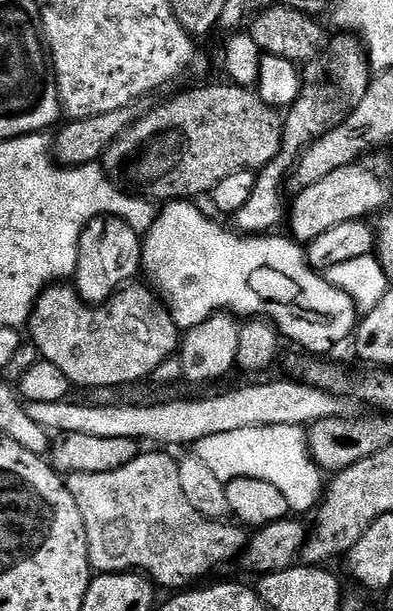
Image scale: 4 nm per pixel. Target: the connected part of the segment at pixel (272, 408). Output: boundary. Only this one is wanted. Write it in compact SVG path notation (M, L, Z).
M297 379L297 381L273 381L270 385L243 385L239 389L231 389L227 393L219 393L215 397L203 397L199 401L167 401L163 405L153 405L154 403L114 403L111 405L99 405L90 403L90 405L76 405L73 399L66 399L64 401L56 401L55 403L35 403L34 401L28 402L25 405L27 415L31 415L31 419L35 423L39 423L39 427L52 431L54 434L60 435L63 433L78 433L79 435L95 435L99 439L127 439L128 441L144 442L154 441L154 446L169 447L165 445L189 445L189 447L196 446L198 441L202 441L205 437L211 435L223 435L223 431L239 431L243 427L275 427L276 425L299 425L308 427L314 421L322 421L328 417L343 417L350 412L350 402L343 397L337 397L333 393L328 393L322 389L317 389L313 385L306 385L304 380Z

